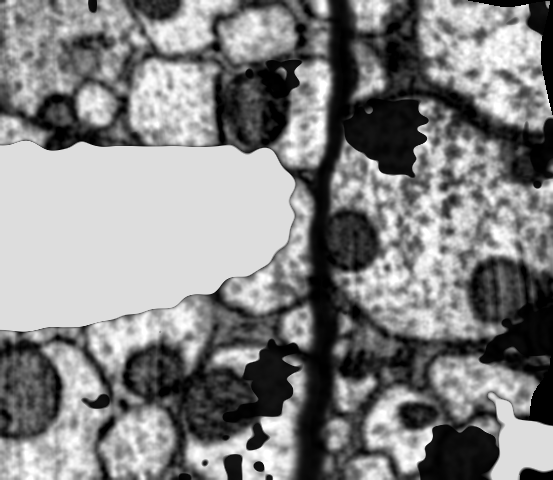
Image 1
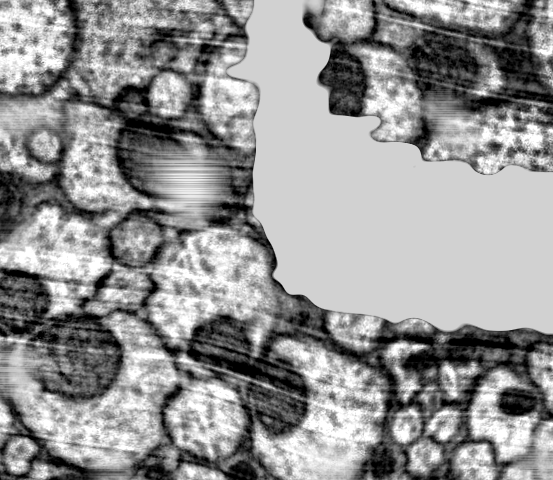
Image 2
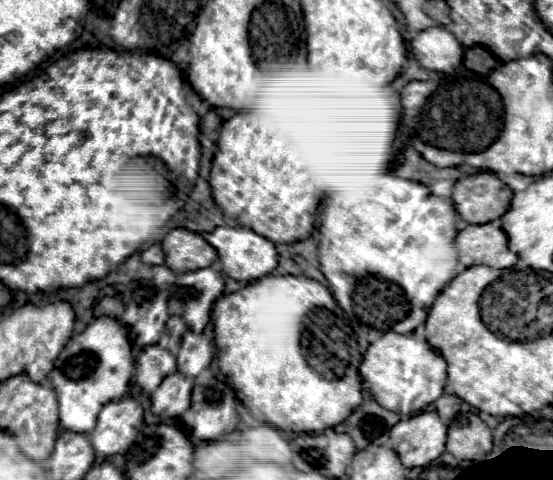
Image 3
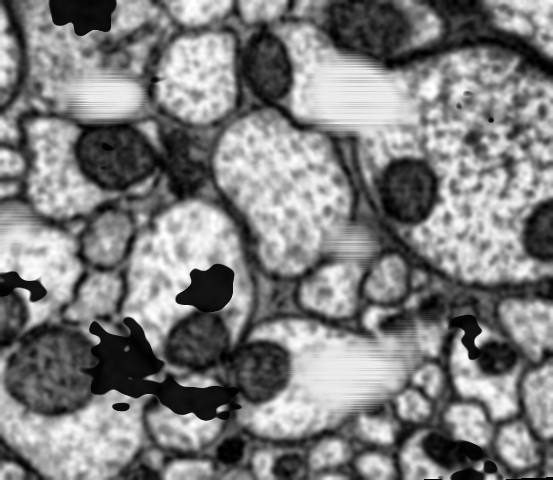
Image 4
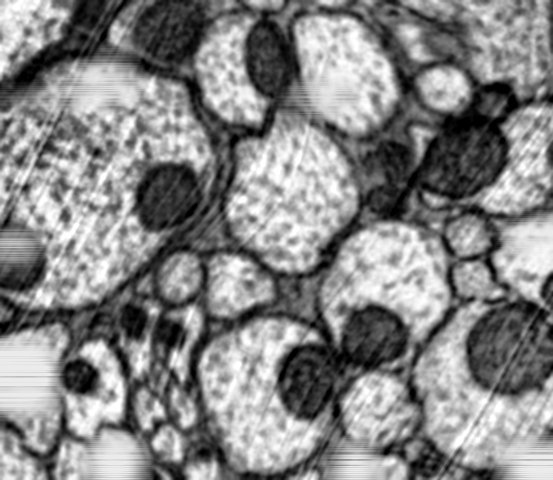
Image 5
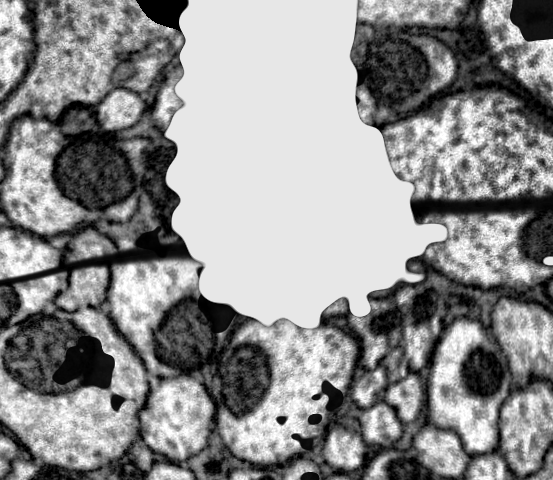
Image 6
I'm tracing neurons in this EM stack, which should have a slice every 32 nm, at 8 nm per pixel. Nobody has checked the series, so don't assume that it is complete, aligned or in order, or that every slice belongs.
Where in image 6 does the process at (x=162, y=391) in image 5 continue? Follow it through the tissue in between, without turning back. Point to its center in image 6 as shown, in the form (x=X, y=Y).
(x=395, y=363)

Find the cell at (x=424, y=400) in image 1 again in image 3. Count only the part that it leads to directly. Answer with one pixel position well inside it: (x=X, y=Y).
(x=92, y=368)

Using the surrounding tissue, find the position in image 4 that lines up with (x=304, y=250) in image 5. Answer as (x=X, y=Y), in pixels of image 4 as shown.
(x=272, y=242)

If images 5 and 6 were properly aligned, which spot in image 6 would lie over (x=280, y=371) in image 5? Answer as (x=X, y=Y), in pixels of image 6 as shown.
(x=272, y=364)

